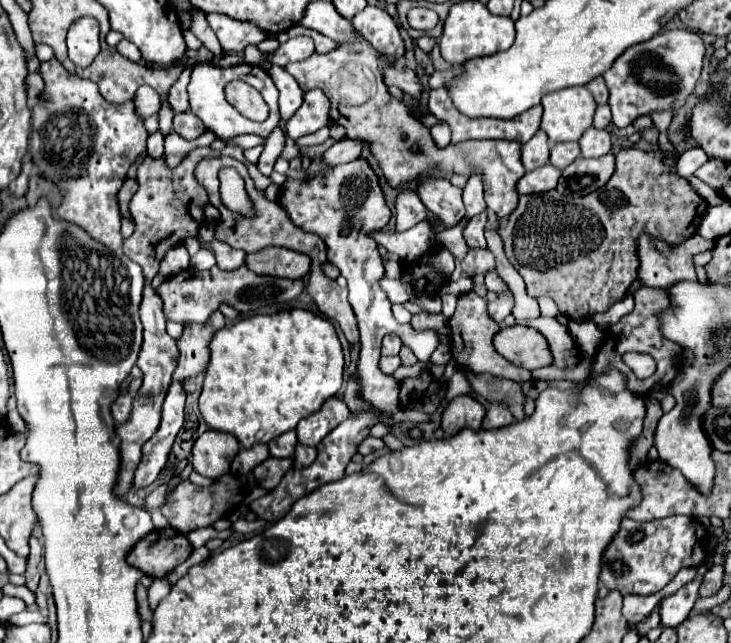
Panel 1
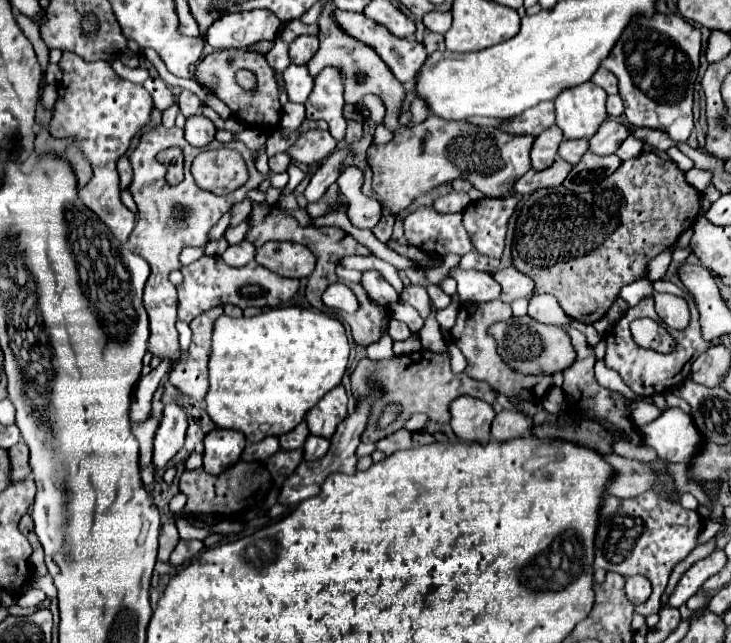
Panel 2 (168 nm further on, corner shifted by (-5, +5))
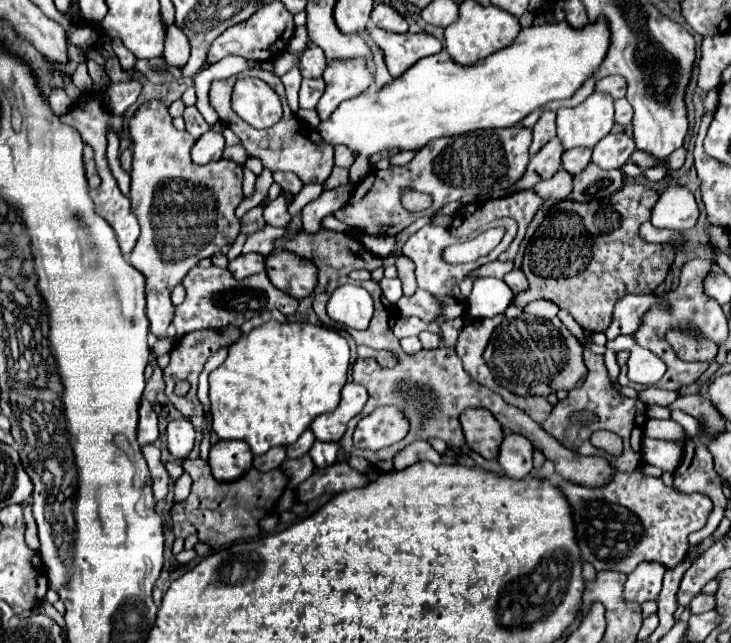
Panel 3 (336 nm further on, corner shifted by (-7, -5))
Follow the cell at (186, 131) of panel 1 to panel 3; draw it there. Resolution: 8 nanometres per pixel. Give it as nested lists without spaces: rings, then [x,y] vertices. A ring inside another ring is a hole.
[[[208,130],[196,140],[192,148],[192,160],[196,164],[208,164],[212,160],[220,160],[222,150],[224,150],[224,136],[220,132]]]

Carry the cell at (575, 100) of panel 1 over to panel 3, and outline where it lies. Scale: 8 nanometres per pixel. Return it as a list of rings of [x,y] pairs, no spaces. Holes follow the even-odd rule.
[[[592,92],[582,104],[558,110],[558,138],[568,148],[594,148],[614,124],[614,100],[608,94]]]

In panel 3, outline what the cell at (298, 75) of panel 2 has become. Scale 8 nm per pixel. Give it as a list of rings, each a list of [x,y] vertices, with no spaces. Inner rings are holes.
[[[304,78],[302,86],[300,86],[300,108],[306,108],[306,110],[316,108],[322,92],[324,92],[324,80],[322,78],[312,78],[312,80]]]

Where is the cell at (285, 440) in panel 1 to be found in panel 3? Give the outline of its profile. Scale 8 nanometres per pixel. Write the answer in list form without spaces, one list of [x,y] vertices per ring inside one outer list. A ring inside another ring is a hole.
[[[308,428],[292,446],[286,446],[286,450],[288,450],[288,458],[300,458],[300,456],[304,456],[308,450],[310,450],[310,446],[314,444],[314,434],[312,434],[312,430]]]

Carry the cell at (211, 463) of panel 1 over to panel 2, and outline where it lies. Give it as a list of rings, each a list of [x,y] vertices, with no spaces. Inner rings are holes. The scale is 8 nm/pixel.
[[[214,428],[204,438],[204,468],[210,474],[222,474],[240,460],[244,450],[244,436],[238,430]]]

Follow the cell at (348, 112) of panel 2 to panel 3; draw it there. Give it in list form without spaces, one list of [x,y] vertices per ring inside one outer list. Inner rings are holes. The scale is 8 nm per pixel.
[[[604,16],[598,18],[596,24],[586,24],[580,30],[568,26],[566,20],[544,26],[524,28],[518,38],[500,52],[472,64],[460,66],[456,64],[446,50],[428,56],[410,70],[406,70],[398,80],[382,90],[364,92],[352,100],[342,102],[328,120],[320,122],[318,132],[330,144],[346,144],[350,150],[358,152],[356,162],[349,169],[349,179],[354,184],[364,180],[371,172],[368,156],[384,150],[418,150],[430,140],[442,136],[456,136],[482,128],[510,128],[526,118],[530,112],[542,108],[552,100],[572,98],[574,92],[598,70],[600,62],[606,58],[610,44],[610,26]]]

